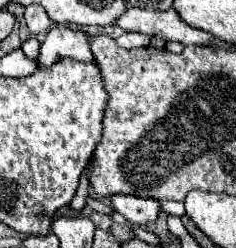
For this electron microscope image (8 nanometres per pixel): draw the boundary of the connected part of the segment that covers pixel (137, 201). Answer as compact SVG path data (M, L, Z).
M114 195L112 207L136 225L150 225L158 219L160 213L160 203L156 199L134 197L134 195Z

